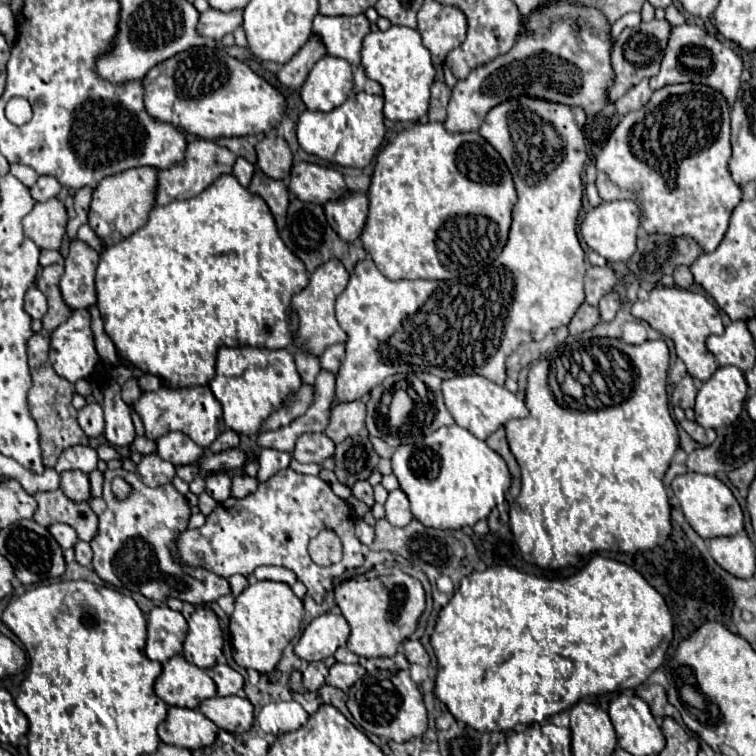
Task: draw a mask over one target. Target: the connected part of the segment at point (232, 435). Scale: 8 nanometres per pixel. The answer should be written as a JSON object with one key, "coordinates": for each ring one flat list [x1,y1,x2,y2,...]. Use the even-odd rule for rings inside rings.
{"coordinates":[[226,430,226,432,222,432,222,434,218,436,218,440,214,440,214,444,210,446,210,450,212,450,214,454,218,454,218,452,224,452,224,450,236,448,238,444,240,444,238,434,236,434,234,430]]}

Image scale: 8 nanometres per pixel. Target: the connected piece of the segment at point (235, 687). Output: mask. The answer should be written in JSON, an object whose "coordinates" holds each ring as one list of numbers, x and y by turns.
{"coordinates":[[216,664,208,672,218,686,218,696,232,696,244,688,244,678,236,670,232,670,228,664]]}

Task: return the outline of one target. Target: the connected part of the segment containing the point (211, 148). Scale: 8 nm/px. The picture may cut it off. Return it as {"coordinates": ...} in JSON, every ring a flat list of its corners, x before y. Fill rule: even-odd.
{"coordinates":[[196,138,196,140,188,142,188,150,186,150,184,162,176,164,176,166,172,166,168,170,160,170,156,204,162,206,162,204,168,204,170,200,182,200,182,198,190,198,190,196,198,196,198,192,208,188,218,176,222,176,222,172,232,172,234,160,236,160,234,152,230,152,228,148,218,146,212,140]]}

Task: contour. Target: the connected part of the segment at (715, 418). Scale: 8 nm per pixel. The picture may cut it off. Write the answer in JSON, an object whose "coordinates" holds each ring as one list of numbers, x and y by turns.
{"coordinates":[[720,366,714,376,702,384,696,396,696,422,704,428,732,424,744,408,748,384,744,374,734,366]]}

